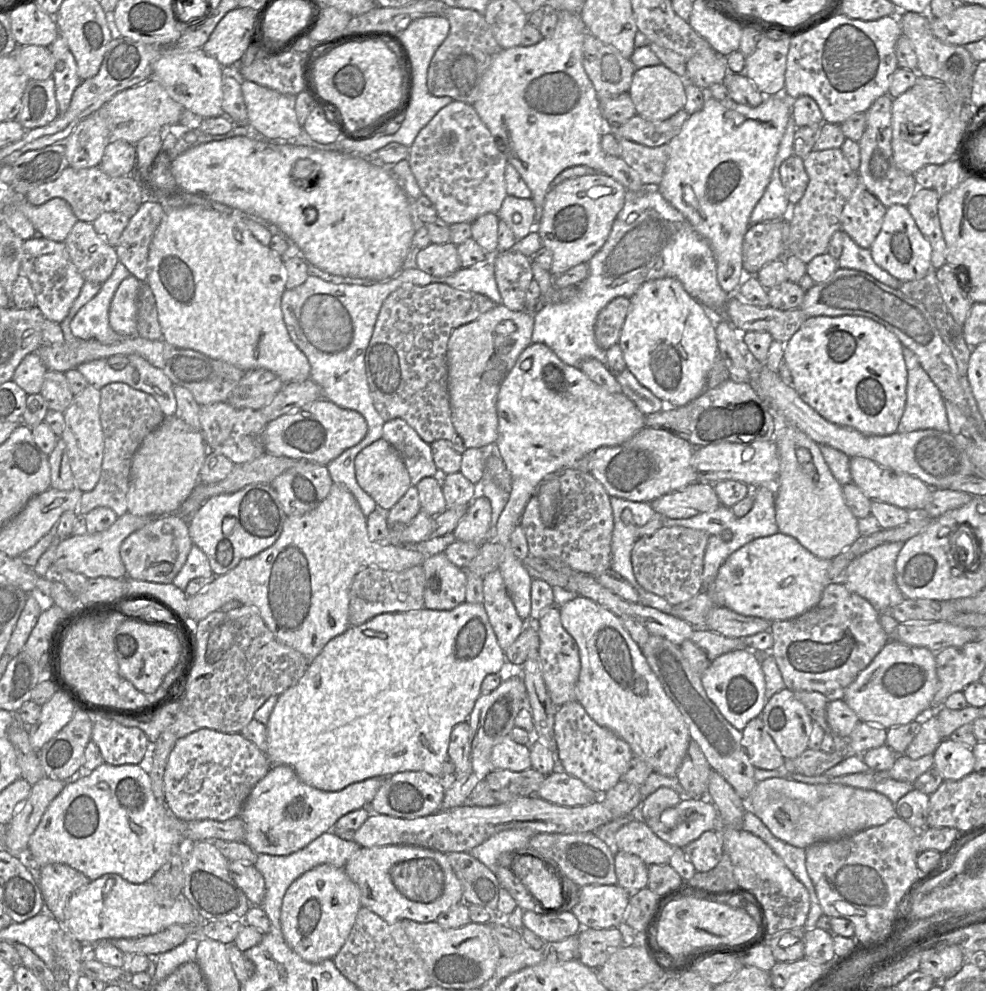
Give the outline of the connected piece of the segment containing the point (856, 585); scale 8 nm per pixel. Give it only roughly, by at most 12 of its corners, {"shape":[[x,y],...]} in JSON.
{"shape":[[904,542],[850,562],[842,583],[879,611],[905,597],[896,583]]}

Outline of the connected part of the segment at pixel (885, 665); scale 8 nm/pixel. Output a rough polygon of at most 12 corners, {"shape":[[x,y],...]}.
{"shape":[[890,639],[847,687],[861,722],[931,713],[935,653]]}

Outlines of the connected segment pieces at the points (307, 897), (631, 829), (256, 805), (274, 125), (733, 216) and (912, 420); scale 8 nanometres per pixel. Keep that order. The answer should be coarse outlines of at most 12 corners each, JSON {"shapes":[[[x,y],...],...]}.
{"shapes":[[[344,868],[287,889],[282,934],[307,962],[333,959],[361,907]],[[638,816],[612,838],[647,865],[669,864],[675,847]],[[272,765],[239,817],[257,854],[294,853],[368,808],[386,777],[340,791]],[[240,85],[253,130],[271,140],[303,131],[296,95]],[[707,95],[658,190],[730,294],[792,100]],[[903,348],[906,404],[897,432],[950,432],[945,400]]]}

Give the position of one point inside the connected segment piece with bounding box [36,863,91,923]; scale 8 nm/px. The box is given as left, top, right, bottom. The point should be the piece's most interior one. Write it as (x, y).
(58, 882)

